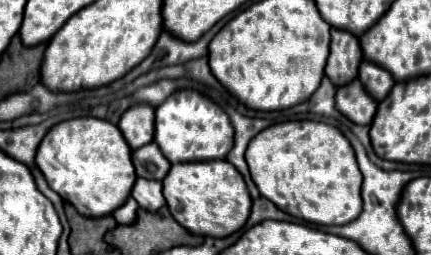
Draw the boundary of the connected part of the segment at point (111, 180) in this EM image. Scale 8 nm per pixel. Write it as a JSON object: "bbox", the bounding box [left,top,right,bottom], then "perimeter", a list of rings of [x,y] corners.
{"bbox":[35,117,137,217],"perimeter":[[[95,117],[71,119],[55,125],[41,141],[35,161],[49,187],[85,217],[111,215],[127,201],[137,179],[131,163],[131,147],[123,139],[119,127]]]}

